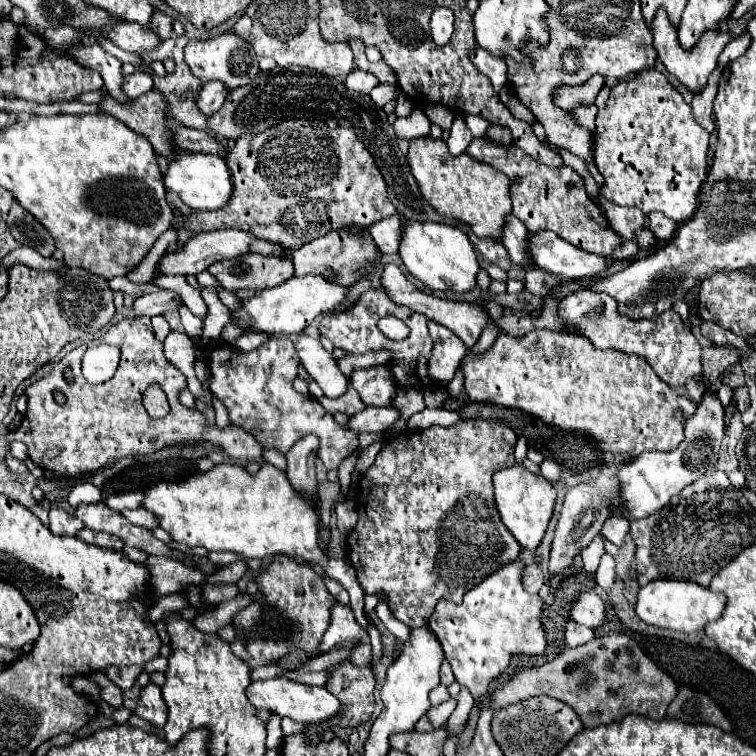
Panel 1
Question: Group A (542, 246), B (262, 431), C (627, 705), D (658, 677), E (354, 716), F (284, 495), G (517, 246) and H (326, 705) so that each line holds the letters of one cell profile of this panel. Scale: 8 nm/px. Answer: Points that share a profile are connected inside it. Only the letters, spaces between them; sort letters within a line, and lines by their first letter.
A
B
C D
E
F
G
H

